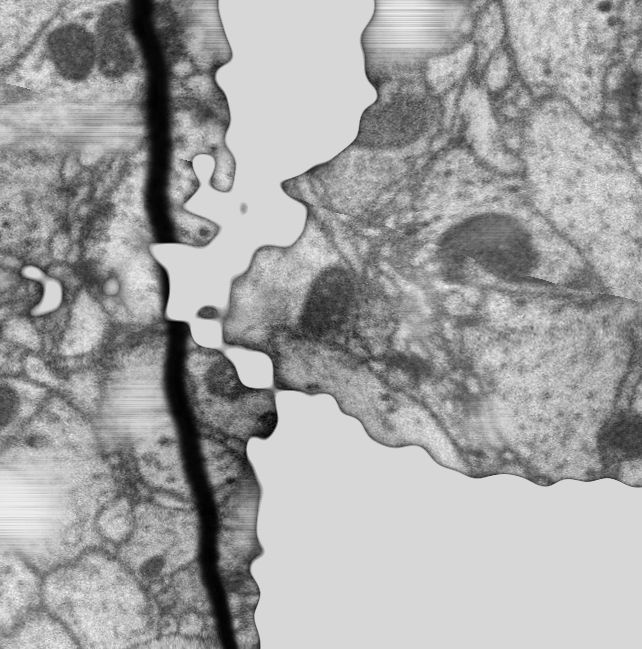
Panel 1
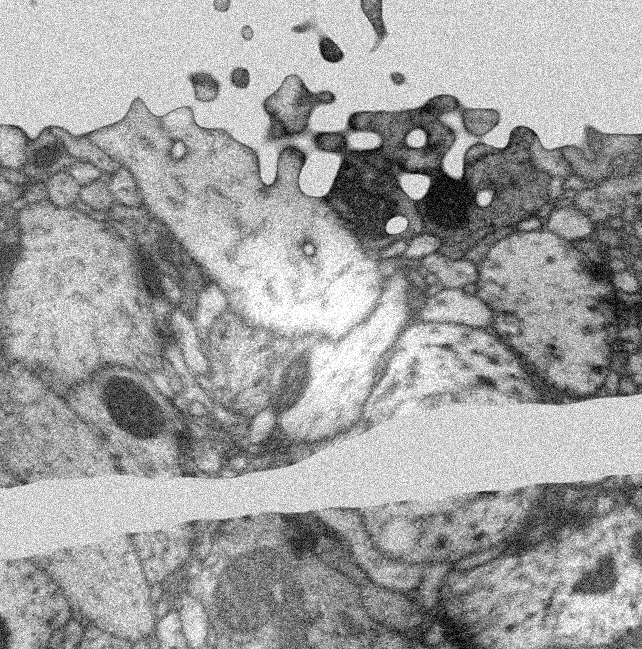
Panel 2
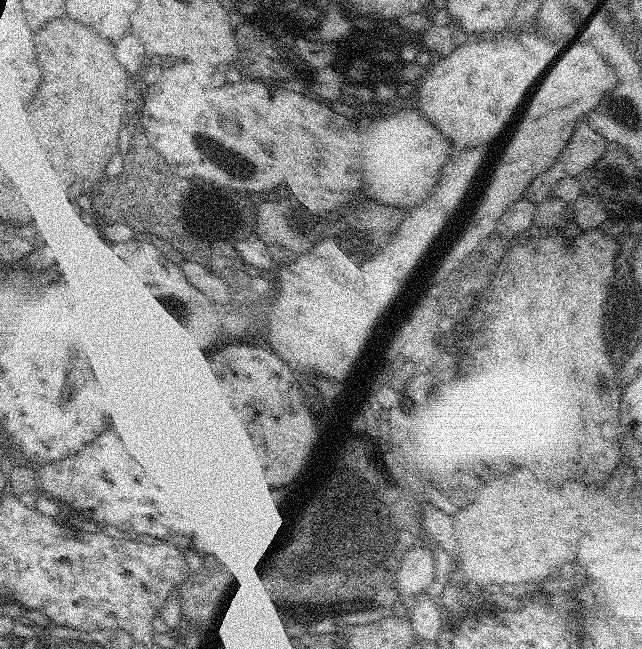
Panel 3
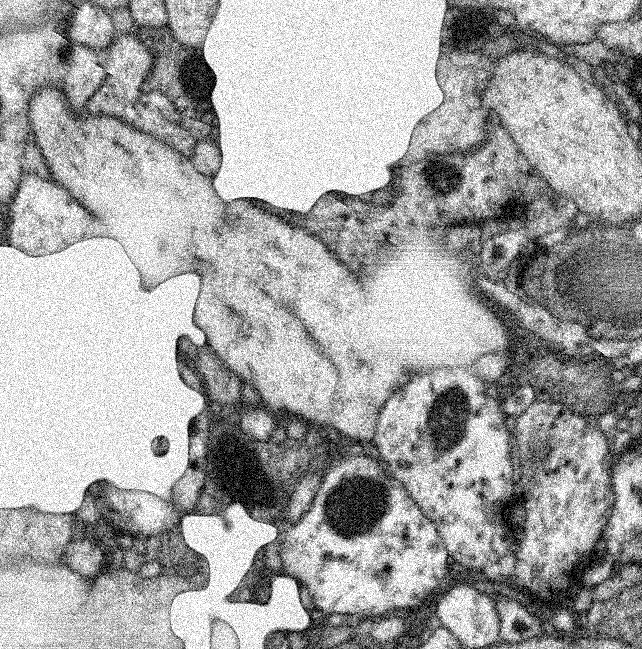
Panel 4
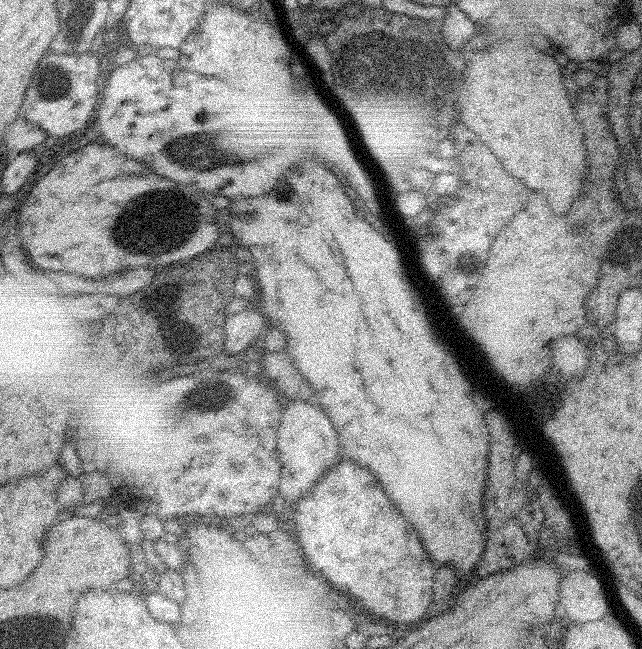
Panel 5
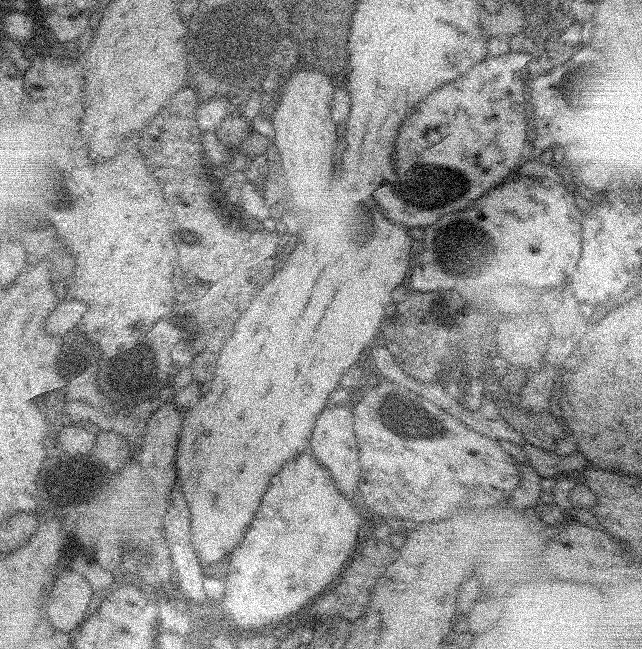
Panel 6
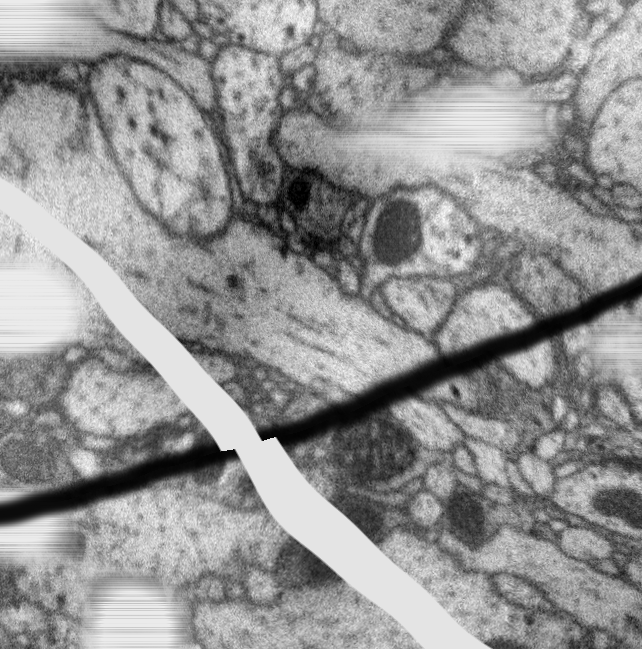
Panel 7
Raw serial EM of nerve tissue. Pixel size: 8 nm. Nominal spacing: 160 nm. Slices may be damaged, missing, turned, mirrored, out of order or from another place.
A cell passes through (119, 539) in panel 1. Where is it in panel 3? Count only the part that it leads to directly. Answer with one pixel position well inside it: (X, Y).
(131, 52)

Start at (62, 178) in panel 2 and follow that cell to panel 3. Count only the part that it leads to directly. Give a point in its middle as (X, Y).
(591, 214)

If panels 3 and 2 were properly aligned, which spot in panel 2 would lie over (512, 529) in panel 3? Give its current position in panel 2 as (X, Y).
(123, 588)

